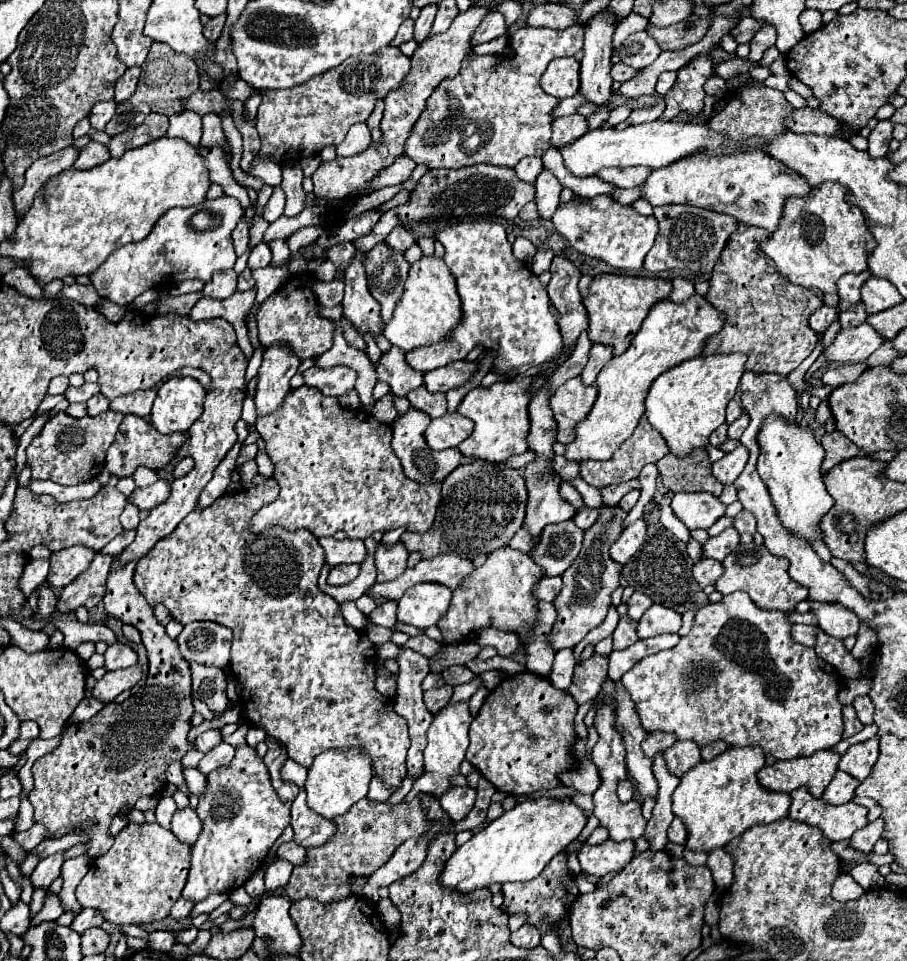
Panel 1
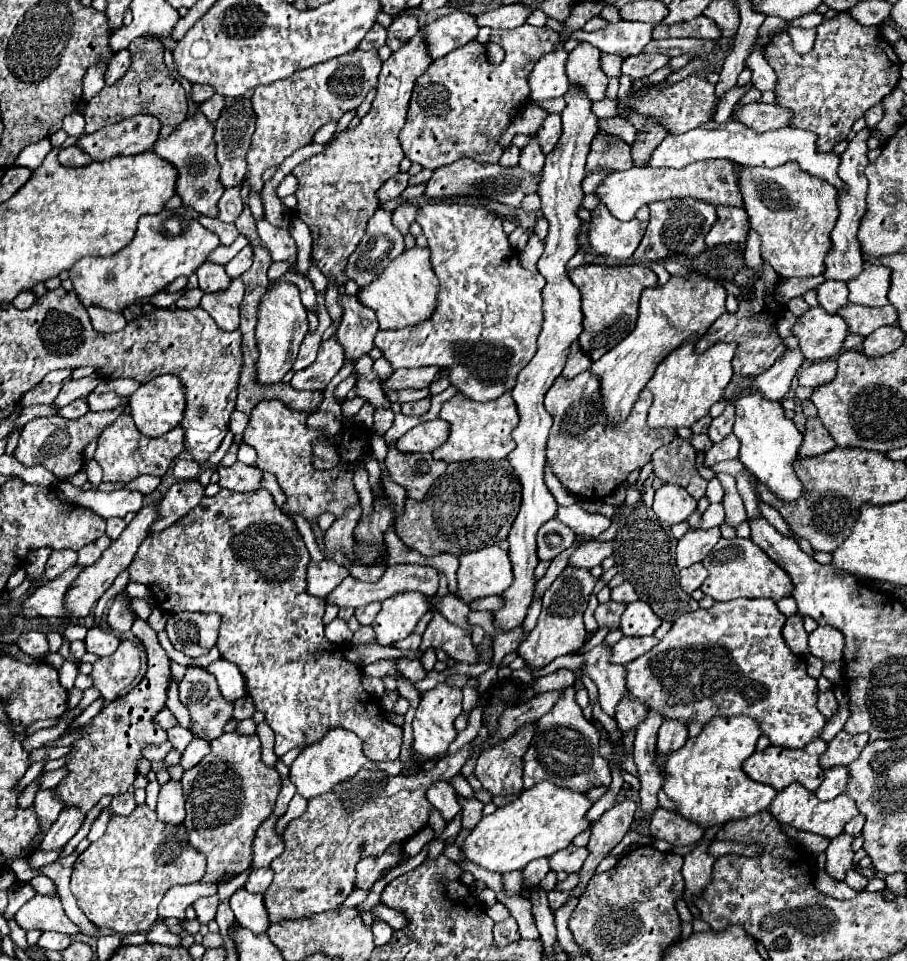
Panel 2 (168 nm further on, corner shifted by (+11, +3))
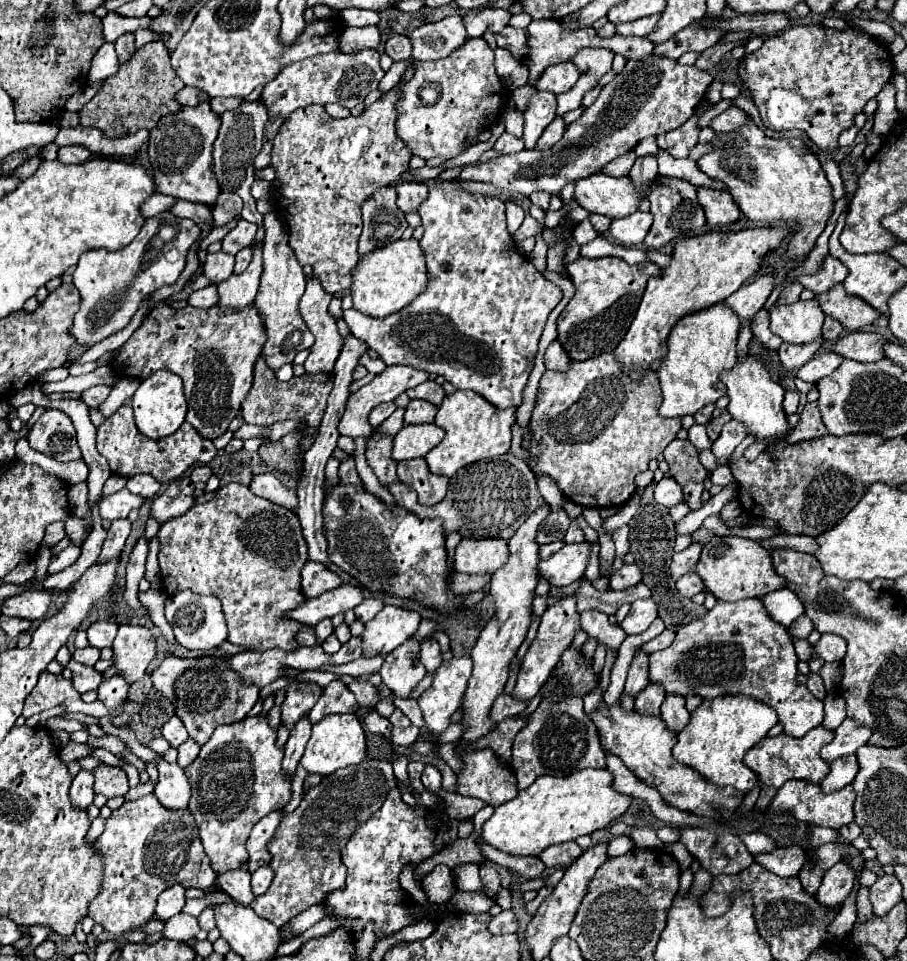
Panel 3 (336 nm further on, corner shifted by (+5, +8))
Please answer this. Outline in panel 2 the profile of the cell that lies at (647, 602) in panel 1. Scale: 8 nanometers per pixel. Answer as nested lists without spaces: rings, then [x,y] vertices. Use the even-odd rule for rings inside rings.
[[[623,581],[619,587],[611,589],[611,599],[621,601],[621,603],[631,603],[637,599],[637,593],[629,581]]]

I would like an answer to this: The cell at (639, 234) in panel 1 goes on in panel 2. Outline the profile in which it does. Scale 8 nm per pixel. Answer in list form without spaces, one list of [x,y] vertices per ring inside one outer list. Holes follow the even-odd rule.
[[[597,205],[595,211],[591,211],[591,215],[593,215],[589,223],[591,251],[617,261],[629,259],[639,247],[647,223],[639,219],[631,219],[623,223],[615,219],[605,205]]]

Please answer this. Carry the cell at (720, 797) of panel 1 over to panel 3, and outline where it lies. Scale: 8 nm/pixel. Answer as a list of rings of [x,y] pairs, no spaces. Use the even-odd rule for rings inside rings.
[[[723,696],[715,700],[703,700],[701,706],[691,714],[691,722],[679,732],[673,748],[673,758],[681,764],[697,770],[705,780],[715,786],[733,786],[739,794],[749,794],[759,786],[759,776],[745,766],[743,756],[767,732],[777,724],[777,714],[771,706],[745,698],[745,696]]]

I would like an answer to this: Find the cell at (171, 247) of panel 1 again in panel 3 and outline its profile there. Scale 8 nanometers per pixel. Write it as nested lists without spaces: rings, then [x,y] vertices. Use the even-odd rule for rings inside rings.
[[[165,210],[157,216],[147,218],[139,236],[127,248],[117,252],[89,250],[81,254],[77,270],[73,272],[73,284],[81,294],[81,308],[75,314],[71,328],[71,334],[79,340],[79,346],[71,350],[67,364],[79,358],[85,348],[123,330],[137,312],[139,302],[145,294],[175,284],[185,268],[187,254],[191,246],[199,242],[201,232],[203,230],[193,220],[179,218],[171,210]]]

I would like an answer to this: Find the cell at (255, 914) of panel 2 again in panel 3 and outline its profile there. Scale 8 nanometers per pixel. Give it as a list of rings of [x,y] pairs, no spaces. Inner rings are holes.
[[[245,870],[223,872],[219,874],[217,884],[221,890],[231,894],[231,898],[241,906],[251,906],[251,902],[255,900],[255,894],[251,890],[251,874]]]

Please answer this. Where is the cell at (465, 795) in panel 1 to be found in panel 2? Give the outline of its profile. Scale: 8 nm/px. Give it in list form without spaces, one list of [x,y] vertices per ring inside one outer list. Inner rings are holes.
[[[447,781],[441,783],[433,783],[433,787],[429,787],[429,791],[425,793],[425,797],[429,799],[429,803],[441,811],[443,819],[449,823],[455,819],[455,815],[459,813],[459,803],[457,803],[457,795],[453,791],[453,787]]]

